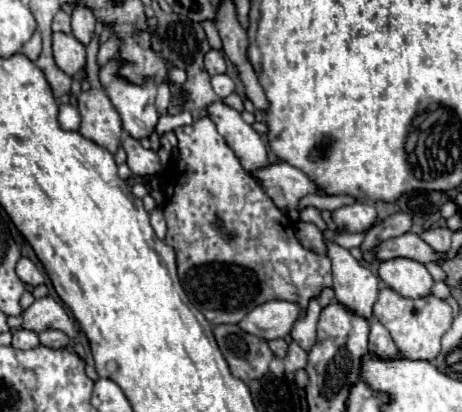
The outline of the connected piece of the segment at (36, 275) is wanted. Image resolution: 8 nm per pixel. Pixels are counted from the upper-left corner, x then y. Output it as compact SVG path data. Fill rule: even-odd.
M22 258L22 260L16 264L16 274L18 274L18 278L20 278L24 284L30 284L32 288L44 284L44 274L42 274L42 272L36 268L36 264L30 262L28 258Z

